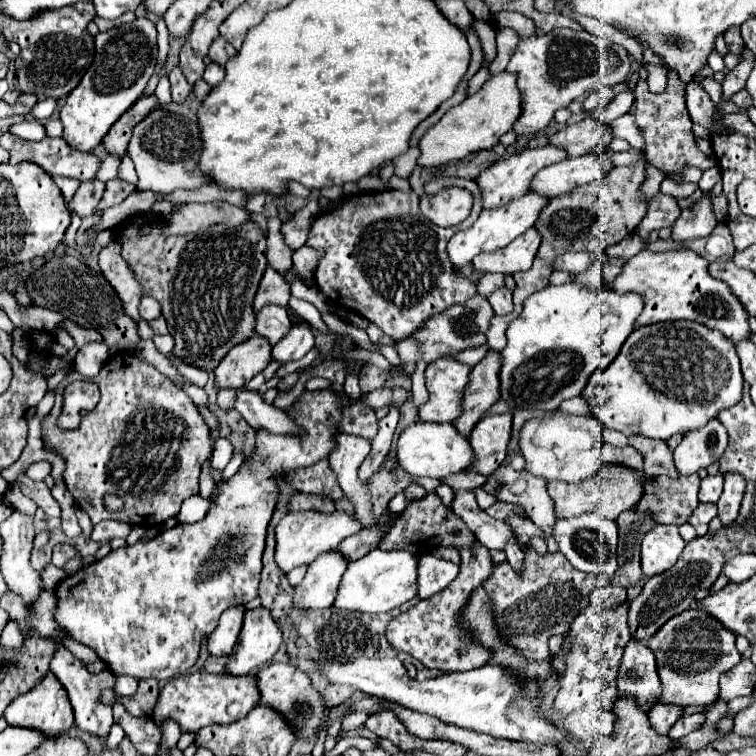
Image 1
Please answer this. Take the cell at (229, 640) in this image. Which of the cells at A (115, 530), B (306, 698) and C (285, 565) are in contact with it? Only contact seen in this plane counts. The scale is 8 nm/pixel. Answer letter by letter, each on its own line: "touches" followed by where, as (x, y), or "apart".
A: apart
B: apart
C: apart

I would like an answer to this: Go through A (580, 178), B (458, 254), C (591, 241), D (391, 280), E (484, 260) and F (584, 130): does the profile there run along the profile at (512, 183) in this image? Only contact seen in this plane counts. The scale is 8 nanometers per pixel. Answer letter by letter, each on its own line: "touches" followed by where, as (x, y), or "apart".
A: touches (542, 169)
B: touches (506, 203)
C: apart
D: touches (479, 192)
E: apart
F: touches (559, 146)

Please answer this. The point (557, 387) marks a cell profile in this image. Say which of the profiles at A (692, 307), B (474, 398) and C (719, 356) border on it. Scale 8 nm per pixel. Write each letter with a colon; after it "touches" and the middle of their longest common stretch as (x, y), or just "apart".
A: touches (628, 293)
B: touches (498, 375)
C: touches (608, 365)

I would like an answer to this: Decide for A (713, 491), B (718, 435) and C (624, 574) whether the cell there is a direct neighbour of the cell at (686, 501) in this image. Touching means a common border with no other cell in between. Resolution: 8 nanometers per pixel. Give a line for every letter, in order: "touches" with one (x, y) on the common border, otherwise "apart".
A: touches (698, 491)
B: touches (687, 475)
C: touches (644, 515)

